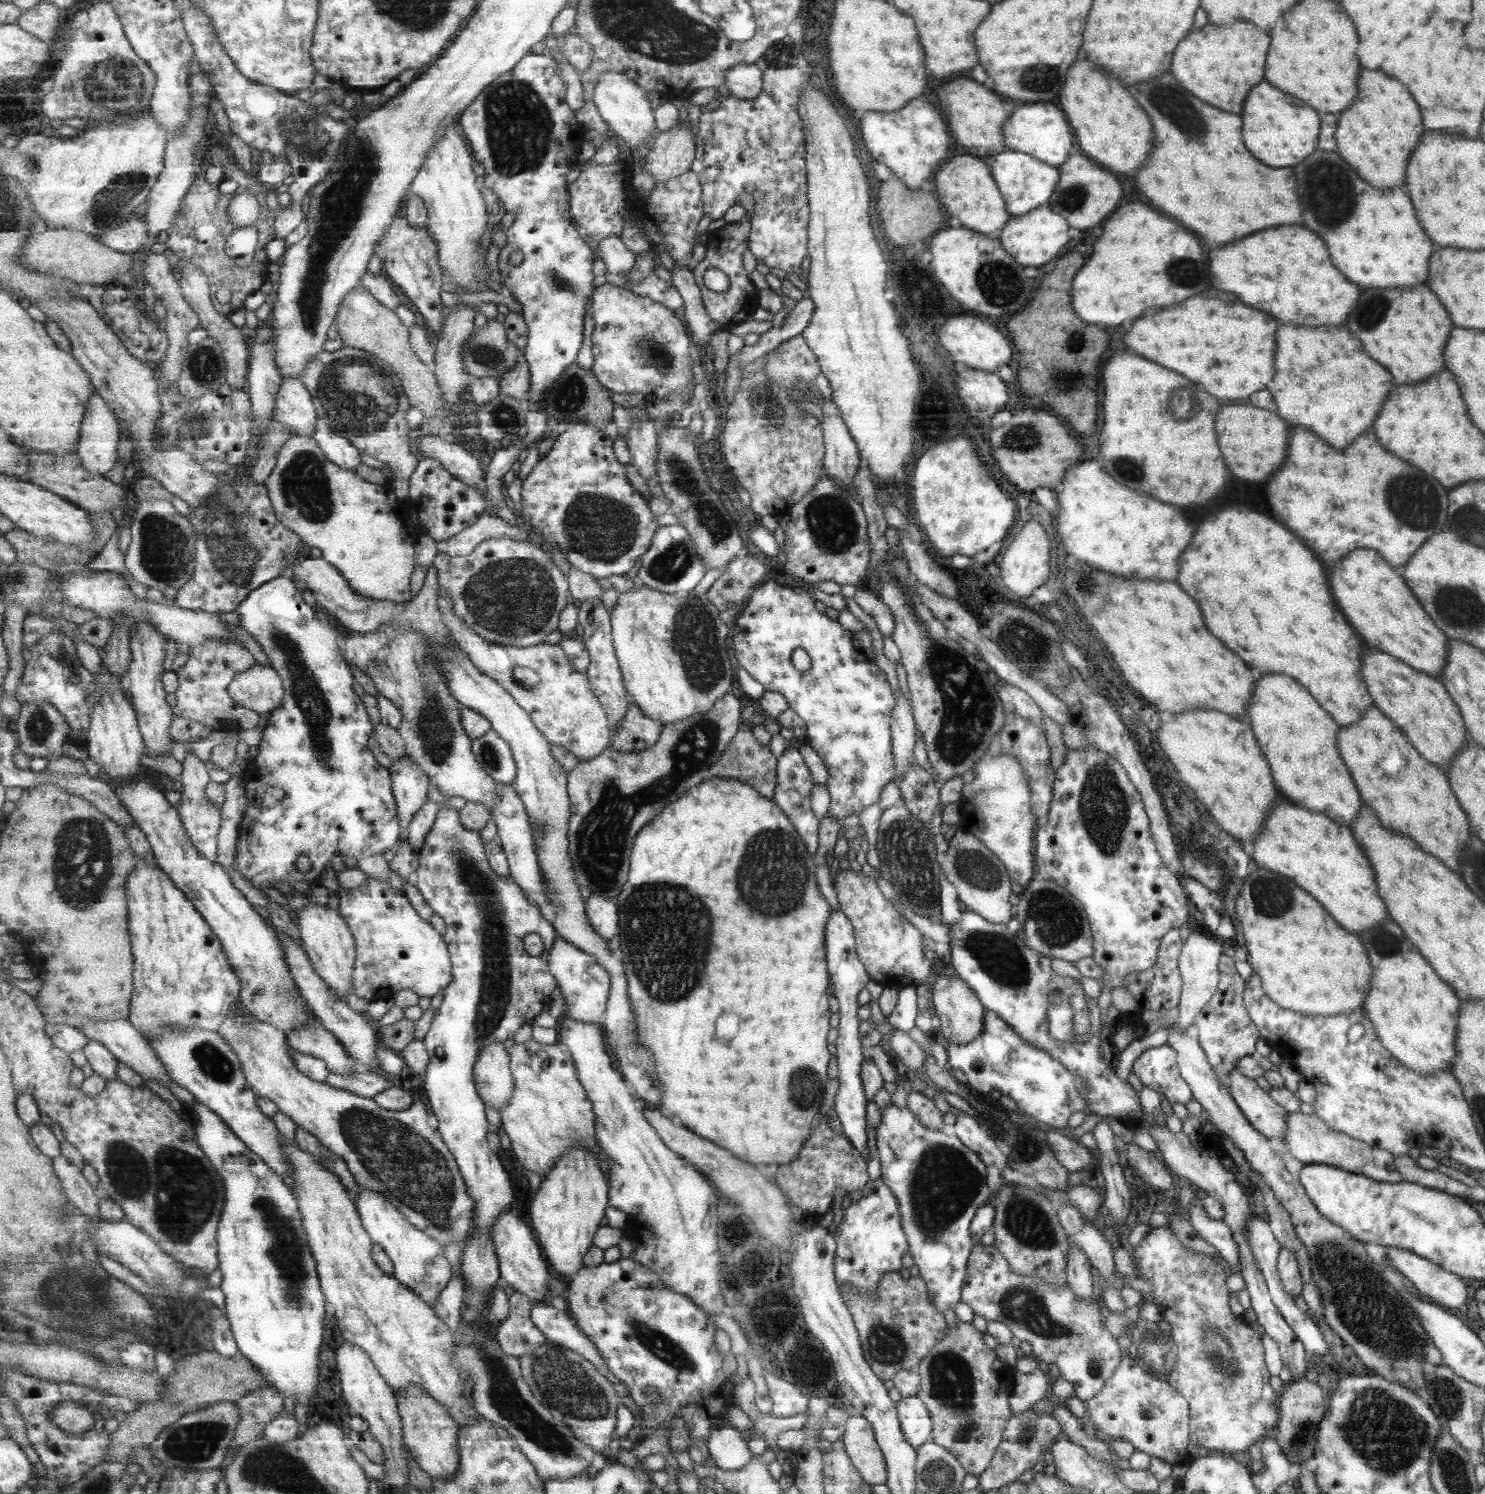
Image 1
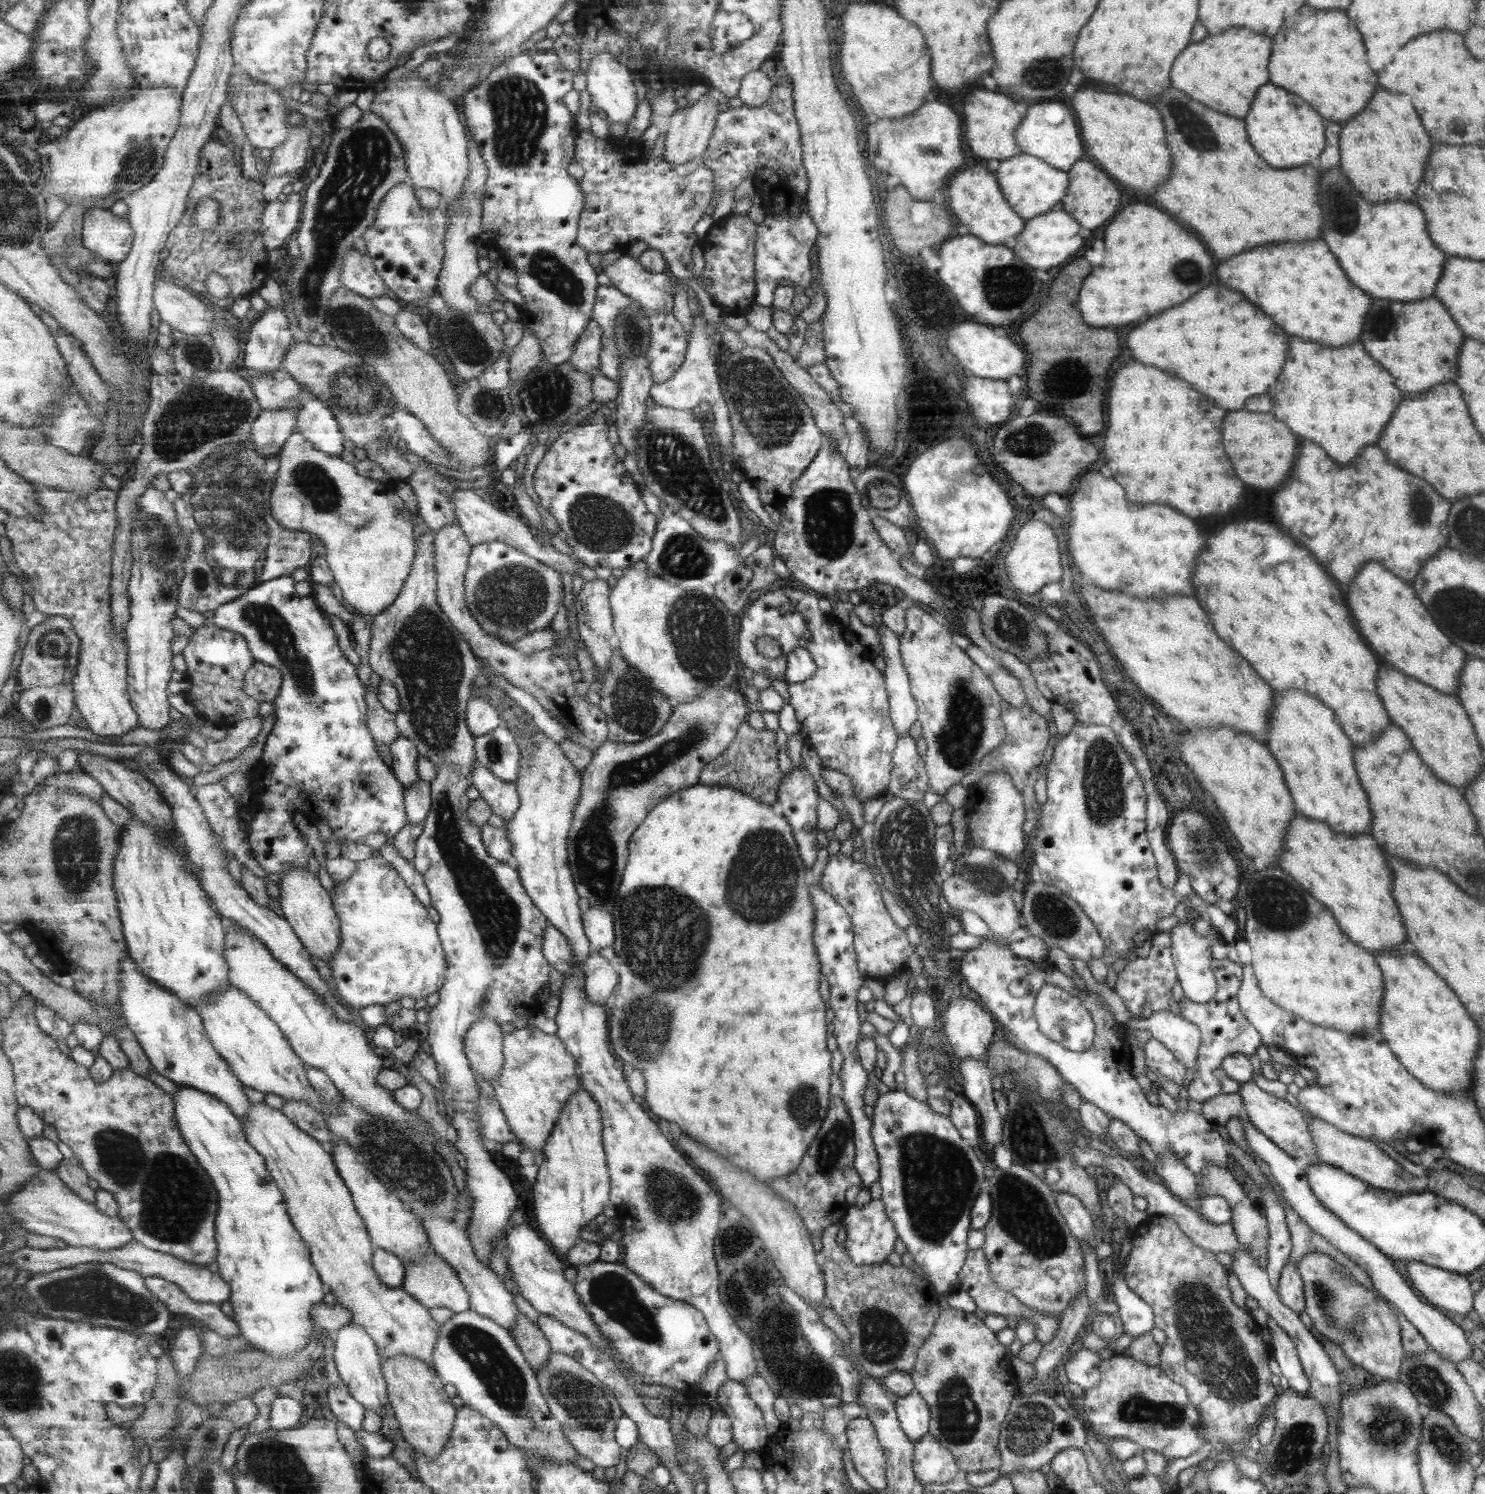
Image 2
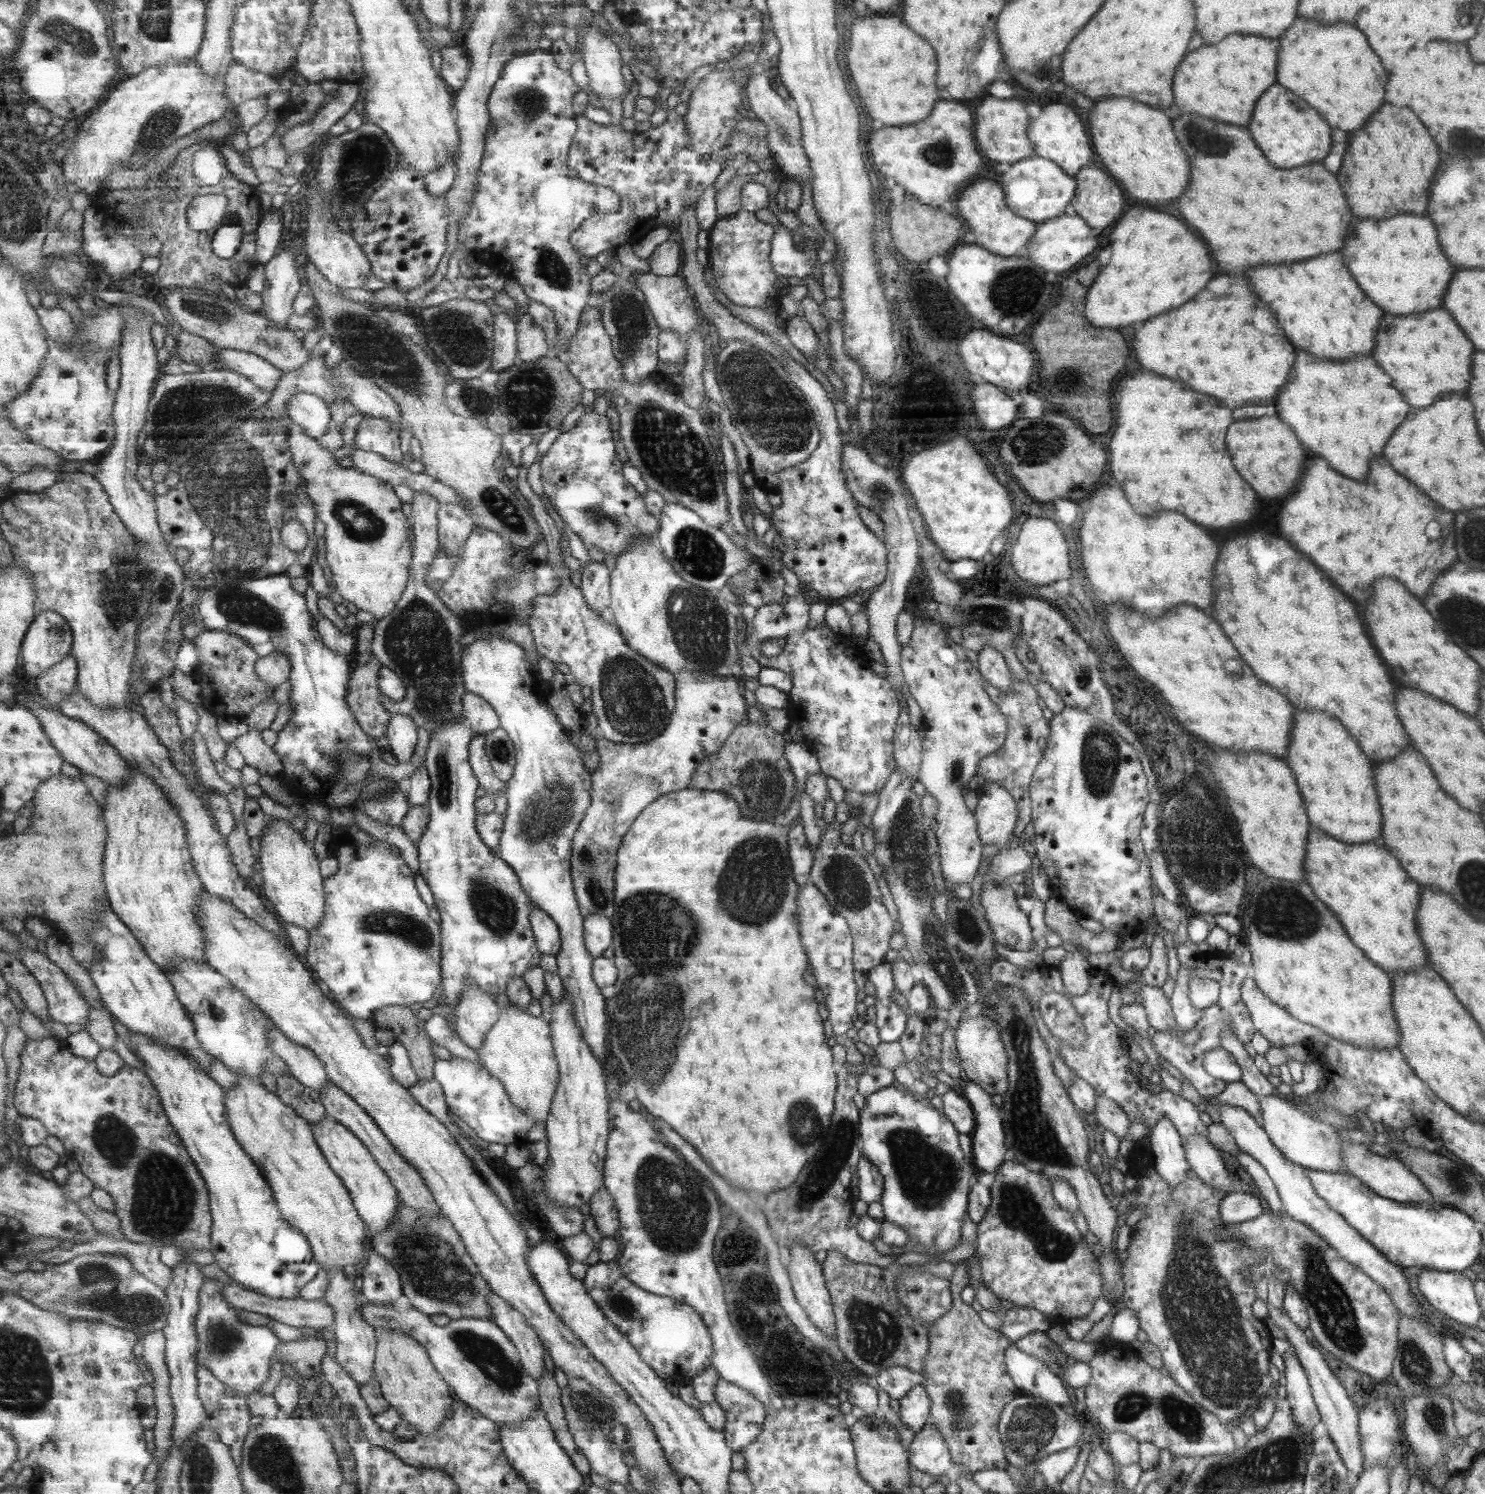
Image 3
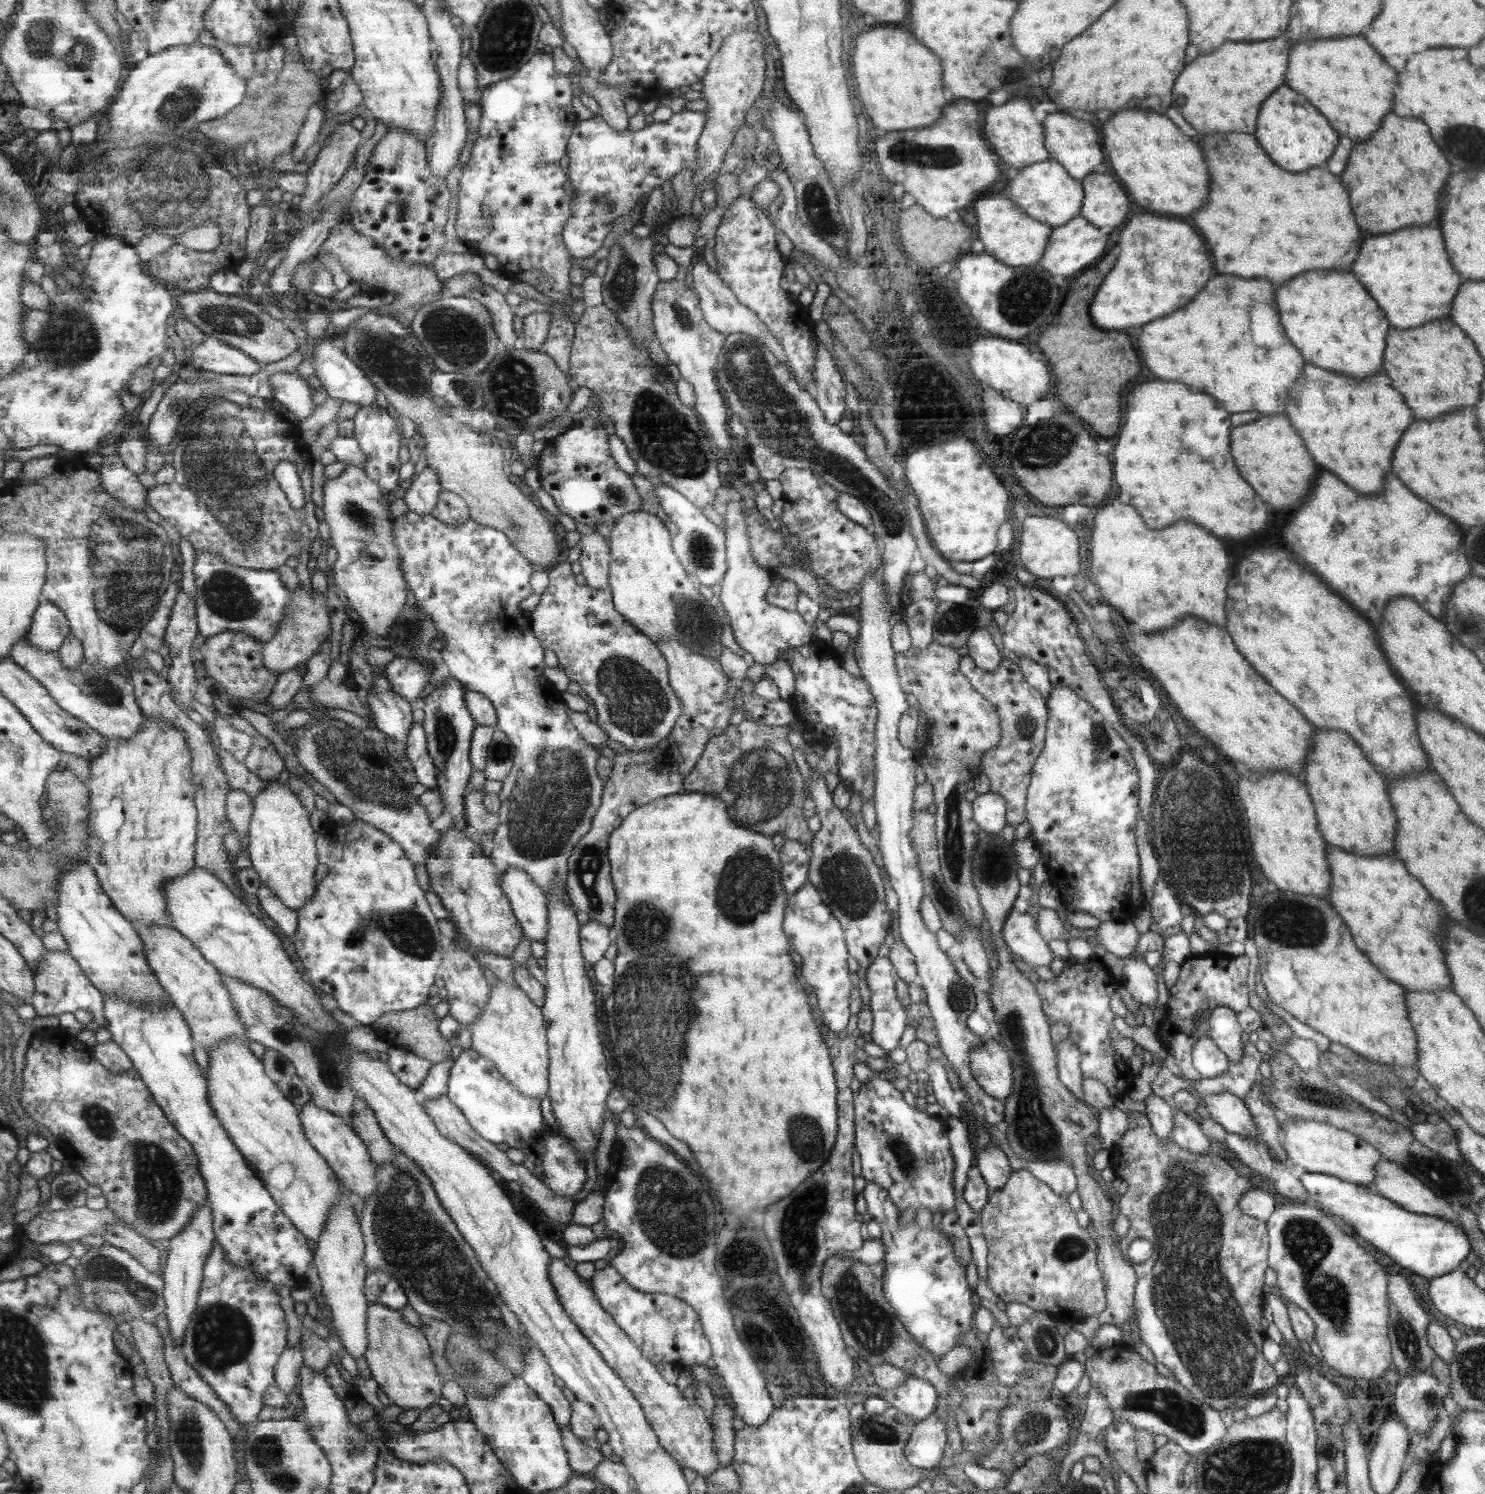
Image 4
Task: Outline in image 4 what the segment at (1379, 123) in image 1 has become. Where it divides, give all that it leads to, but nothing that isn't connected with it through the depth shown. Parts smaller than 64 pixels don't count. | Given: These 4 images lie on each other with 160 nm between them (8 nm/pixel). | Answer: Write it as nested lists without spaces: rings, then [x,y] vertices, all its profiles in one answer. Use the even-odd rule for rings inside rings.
[[[1389,112],[1385,124],[1369,140],[1353,146],[1341,180],[1349,188],[1349,200],[1353,200],[1353,212],[1357,212],[1361,228],[1371,234],[1383,234],[1401,226],[1418,226],[1435,220],[1439,192],[1445,186],[1447,174],[1449,164],[1433,144],[1427,126]]]

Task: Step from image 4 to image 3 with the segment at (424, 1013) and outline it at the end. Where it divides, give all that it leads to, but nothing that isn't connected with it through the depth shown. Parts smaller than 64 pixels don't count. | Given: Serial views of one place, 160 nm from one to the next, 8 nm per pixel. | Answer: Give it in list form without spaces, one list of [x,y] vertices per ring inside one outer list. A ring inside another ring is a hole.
[[[406,1006],[383,1007],[374,1012],[373,1024],[377,1030],[393,1032],[396,1041],[408,1048],[420,1082],[433,1080],[434,1066],[439,1059],[433,1055],[433,1040],[425,1031],[426,1022],[417,1018],[415,1013]]]

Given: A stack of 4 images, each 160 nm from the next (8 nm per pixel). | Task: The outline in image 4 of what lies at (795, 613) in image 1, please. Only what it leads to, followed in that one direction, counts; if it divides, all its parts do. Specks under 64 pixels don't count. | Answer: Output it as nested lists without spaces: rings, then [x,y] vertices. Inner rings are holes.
[[[815,640],[787,650],[778,650],[776,660],[786,660],[794,676],[794,692],[788,700],[797,720],[812,738],[809,744],[819,744],[824,749],[832,744],[838,748],[836,770],[840,782],[847,786],[857,776],[874,775],[876,752],[876,700],[865,679],[854,677],[841,667],[842,654],[830,644],[819,644]]]

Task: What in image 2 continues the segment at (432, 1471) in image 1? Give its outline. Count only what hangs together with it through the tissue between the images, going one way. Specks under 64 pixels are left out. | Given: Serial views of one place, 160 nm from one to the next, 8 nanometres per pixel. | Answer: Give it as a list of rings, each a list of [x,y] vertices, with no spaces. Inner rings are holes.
[[[398,1354],[383,1360],[382,1368],[385,1380],[388,1381],[389,1402],[394,1409],[395,1417],[399,1420],[405,1441],[413,1446],[415,1452],[423,1453],[425,1457],[429,1457],[431,1460],[437,1459],[451,1441],[458,1412],[455,1404],[451,1402],[449,1394],[445,1392],[443,1380],[433,1372],[433,1369],[424,1360],[419,1360],[416,1356],[409,1356],[408,1354]]]

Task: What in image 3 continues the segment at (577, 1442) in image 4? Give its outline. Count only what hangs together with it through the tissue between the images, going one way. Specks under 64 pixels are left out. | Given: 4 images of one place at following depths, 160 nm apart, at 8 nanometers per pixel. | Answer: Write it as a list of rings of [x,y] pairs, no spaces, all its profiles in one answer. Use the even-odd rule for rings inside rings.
[[[549,1370],[545,1372],[543,1380],[540,1382],[541,1408],[548,1414],[549,1423],[556,1433],[557,1441],[560,1442],[563,1449],[572,1458],[574,1464],[584,1474],[589,1474],[592,1470],[592,1464],[589,1459],[583,1455],[583,1452],[570,1432],[569,1424],[565,1415],[565,1408],[561,1401],[561,1389],[557,1384],[556,1376]]]

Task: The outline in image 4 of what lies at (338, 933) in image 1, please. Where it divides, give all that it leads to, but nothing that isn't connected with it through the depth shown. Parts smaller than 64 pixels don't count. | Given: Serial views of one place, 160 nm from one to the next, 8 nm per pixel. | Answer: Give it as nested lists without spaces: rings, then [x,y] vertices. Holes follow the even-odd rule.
[[[282,779],[271,780],[255,798],[249,834],[249,853],[261,884],[269,888],[283,905],[299,912],[313,901],[317,893],[316,872],[320,864],[318,834],[311,826],[309,812]]]

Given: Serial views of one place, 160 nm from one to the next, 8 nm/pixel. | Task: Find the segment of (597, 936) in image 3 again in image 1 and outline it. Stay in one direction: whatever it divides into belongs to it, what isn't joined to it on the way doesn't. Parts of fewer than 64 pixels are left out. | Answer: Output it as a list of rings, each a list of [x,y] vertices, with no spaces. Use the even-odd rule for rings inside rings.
[[[591,896],[586,900],[589,922],[601,936],[611,940],[620,934],[619,906],[616,900],[603,896]]]

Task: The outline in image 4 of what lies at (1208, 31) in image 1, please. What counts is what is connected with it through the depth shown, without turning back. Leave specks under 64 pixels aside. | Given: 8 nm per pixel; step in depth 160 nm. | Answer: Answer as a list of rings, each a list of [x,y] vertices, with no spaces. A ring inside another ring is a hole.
[[[1283,38],[1275,40],[1263,40],[1263,42],[1229,42],[1217,48],[1217,52],[1197,56],[1193,62],[1189,62],[1189,68],[1177,76],[1177,84],[1173,84],[1173,98],[1175,102],[1171,108],[1175,108],[1187,124],[1193,126],[1199,134],[1207,132],[1247,132],[1255,130],[1255,118],[1259,114],[1261,102],[1279,86],[1283,84],[1285,64],[1287,64],[1287,50]]]

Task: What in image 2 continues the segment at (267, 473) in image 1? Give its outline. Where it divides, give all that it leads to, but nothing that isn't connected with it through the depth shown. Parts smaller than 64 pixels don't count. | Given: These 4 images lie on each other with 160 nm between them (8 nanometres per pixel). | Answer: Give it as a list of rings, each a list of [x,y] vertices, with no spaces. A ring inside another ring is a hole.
[[[304,401],[297,407],[285,407],[281,411],[265,411],[253,425],[252,437],[257,453],[271,458],[283,451],[284,445],[291,439],[293,426],[298,426],[298,412]]]

